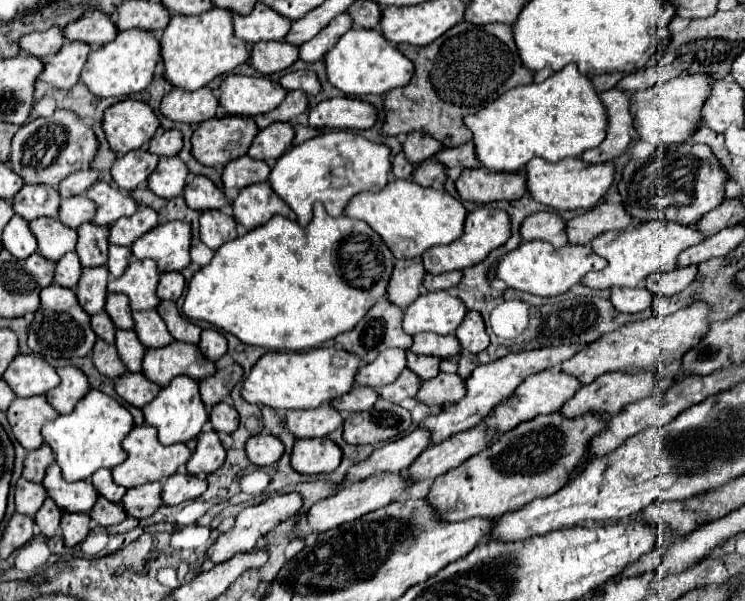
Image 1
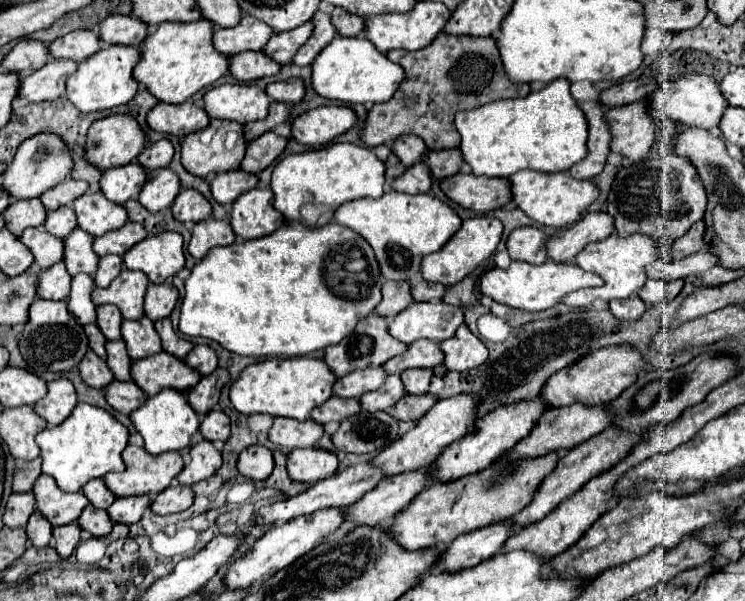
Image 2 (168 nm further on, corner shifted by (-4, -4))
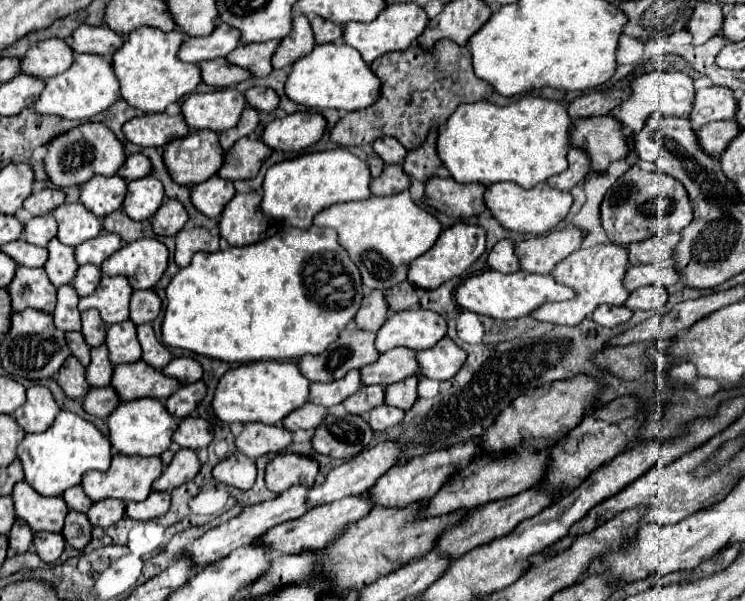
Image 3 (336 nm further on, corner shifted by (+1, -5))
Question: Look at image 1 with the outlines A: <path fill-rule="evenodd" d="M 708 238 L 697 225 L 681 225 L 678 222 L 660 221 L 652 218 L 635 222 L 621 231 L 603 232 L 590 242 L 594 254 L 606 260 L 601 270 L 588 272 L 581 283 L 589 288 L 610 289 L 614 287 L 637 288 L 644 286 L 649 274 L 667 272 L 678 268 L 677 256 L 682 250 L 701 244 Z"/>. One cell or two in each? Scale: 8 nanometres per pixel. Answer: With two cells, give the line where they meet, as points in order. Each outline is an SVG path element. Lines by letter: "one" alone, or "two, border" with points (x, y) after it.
A: one

